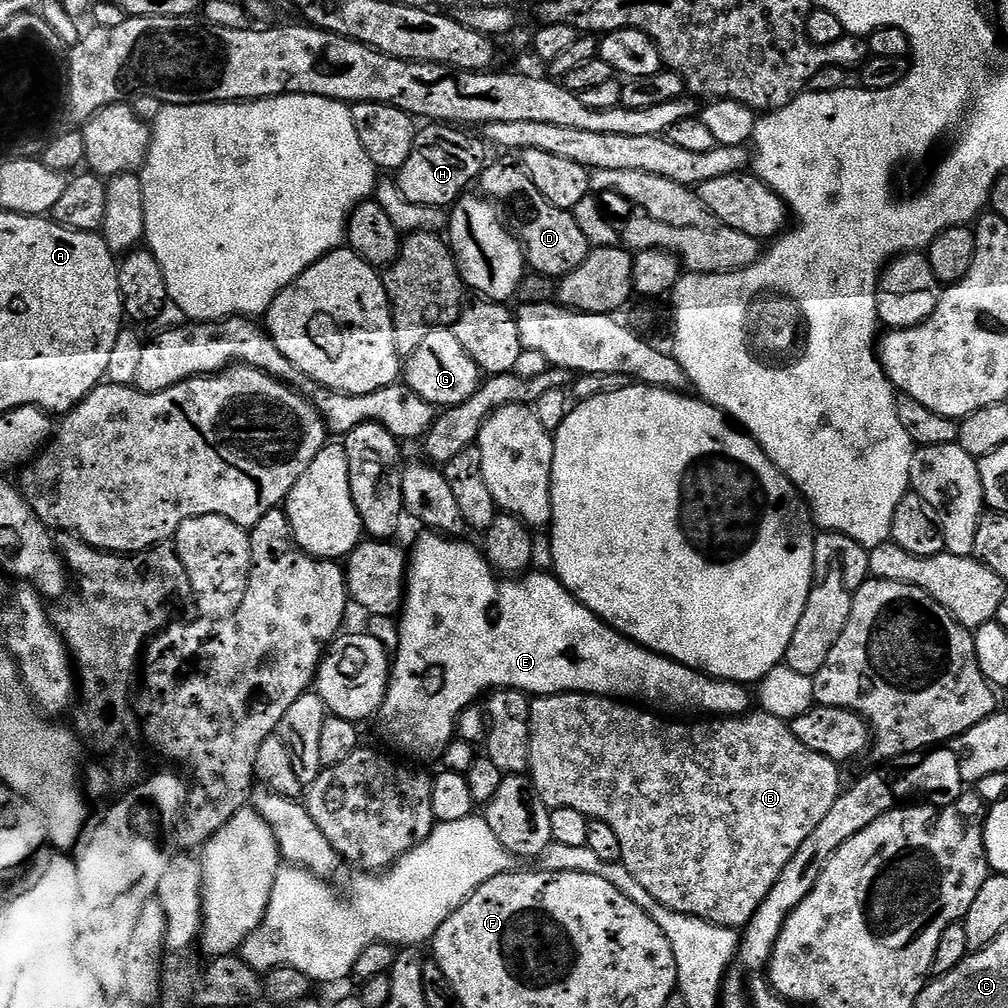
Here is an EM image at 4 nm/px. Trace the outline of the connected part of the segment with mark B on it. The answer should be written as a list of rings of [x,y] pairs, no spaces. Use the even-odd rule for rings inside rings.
[[[565,692],[558,696],[541,696],[533,703],[534,733],[532,738],[532,763],[530,779],[539,788],[549,805],[569,808],[586,814],[593,821],[606,822],[624,843],[627,867],[667,908],[687,916],[709,920],[723,928],[743,930],[756,917],[756,912],[774,886],[782,878],[800,847],[807,842],[818,824],[830,814],[834,802],[842,791],[840,784],[841,765],[828,756],[812,752],[798,738],[794,738],[789,721],[780,720],[763,710],[749,710],[743,716],[704,718],[701,724],[675,724],[675,719],[665,718],[652,710],[621,702],[611,696],[594,696],[583,692]]]

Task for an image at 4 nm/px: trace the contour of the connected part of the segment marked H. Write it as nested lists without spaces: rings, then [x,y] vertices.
[[[432,122],[421,127],[416,134],[414,150],[410,158],[395,173],[394,181],[401,194],[410,203],[421,207],[447,209],[479,181],[481,172],[489,163],[489,149],[479,135],[471,136],[471,131],[460,126],[449,126],[443,122]]]

